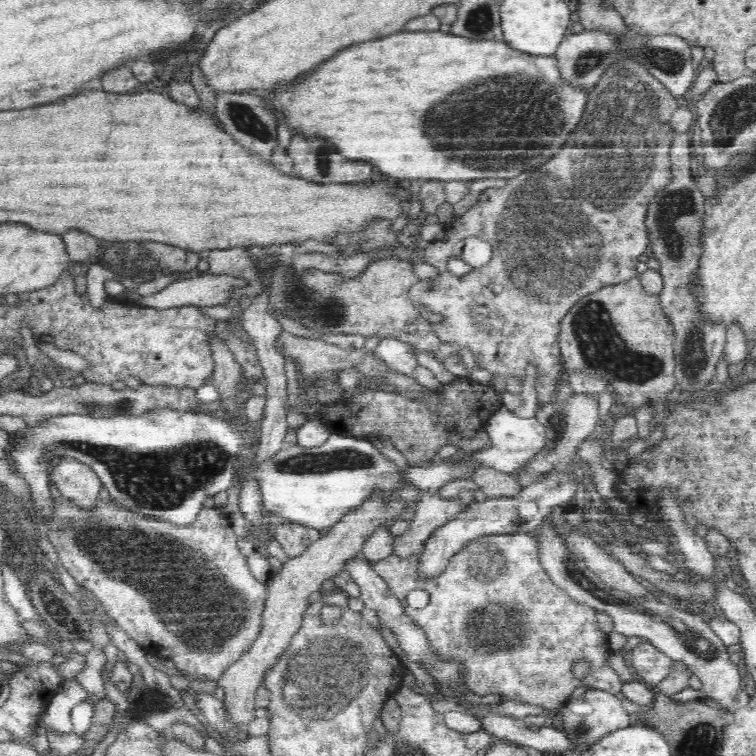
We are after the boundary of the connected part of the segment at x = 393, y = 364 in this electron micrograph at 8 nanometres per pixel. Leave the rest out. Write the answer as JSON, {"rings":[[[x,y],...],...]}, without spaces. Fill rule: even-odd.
{"rings":[[[385,338],[378,343],[373,352],[380,361],[386,363],[386,367],[390,367],[390,371],[413,378],[413,370],[418,364],[414,351],[411,351],[412,347],[410,343]]]}

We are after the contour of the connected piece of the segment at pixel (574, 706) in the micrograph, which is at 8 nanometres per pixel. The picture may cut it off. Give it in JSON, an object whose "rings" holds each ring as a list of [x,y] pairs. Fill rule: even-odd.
{"rings":[[[585,689],[573,695],[568,700],[566,708],[560,708],[560,716],[562,717],[563,733],[571,740],[574,748],[580,746],[594,745],[599,742],[602,736],[610,734],[621,728],[626,728],[630,724],[630,717],[627,710],[622,707],[620,697],[610,694],[605,690]]]}

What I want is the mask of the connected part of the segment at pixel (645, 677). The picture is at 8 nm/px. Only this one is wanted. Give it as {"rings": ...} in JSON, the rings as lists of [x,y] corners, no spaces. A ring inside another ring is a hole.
{"rings":[[[642,639],[632,653],[632,668],[638,680],[655,686],[676,668],[676,661],[660,652],[648,639]]]}

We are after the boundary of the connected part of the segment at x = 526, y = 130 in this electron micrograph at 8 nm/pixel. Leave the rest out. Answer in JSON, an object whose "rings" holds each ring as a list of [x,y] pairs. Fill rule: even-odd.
{"rings":[[[400,31],[384,40],[370,40],[370,42],[360,42],[354,46],[344,48],[342,52],[334,54],[330,60],[324,64],[316,66],[316,70],[310,76],[300,78],[296,84],[280,84],[274,88],[274,94],[266,100],[266,106],[276,114],[276,118],[286,118],[284,122],[302,136],[308,138],[324,138],[336,150],[350,158],[350,160],[362,160],[374,164],[380,172],[394,176],[394,178],[419,178],[423,180],[435,181],[473,181],[482,178],[504,178],[509,179],[518,173],[523,173],[526,168],[534,168],[548,162],[565,145],[566,138],[574,130],[579,119],[582,118],[583,107],[587,103],[587,95],[590,90],[583,92],[581,89],[571,88],[570,85],[563,84],[563,78],[556,68],[554,56],[534,57],[530,54],[519,53],[512,47],[508,47],[506,42],[496,42],[495,40],[468,40],[462,36],[454,36],[450,32],[408,32]]]}

